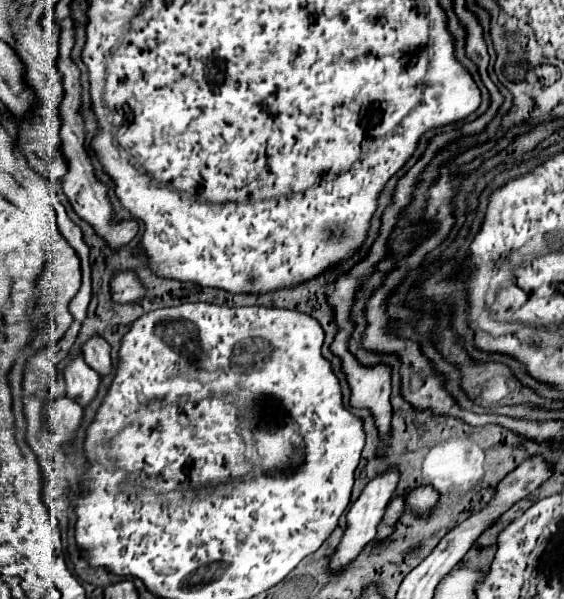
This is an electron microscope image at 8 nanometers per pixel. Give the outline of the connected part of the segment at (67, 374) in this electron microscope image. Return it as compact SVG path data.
M77 354L63 368L63 378L67 384L67 396L77 400L81 406L87 406L97 394L99 374L85 362L83 354Z

